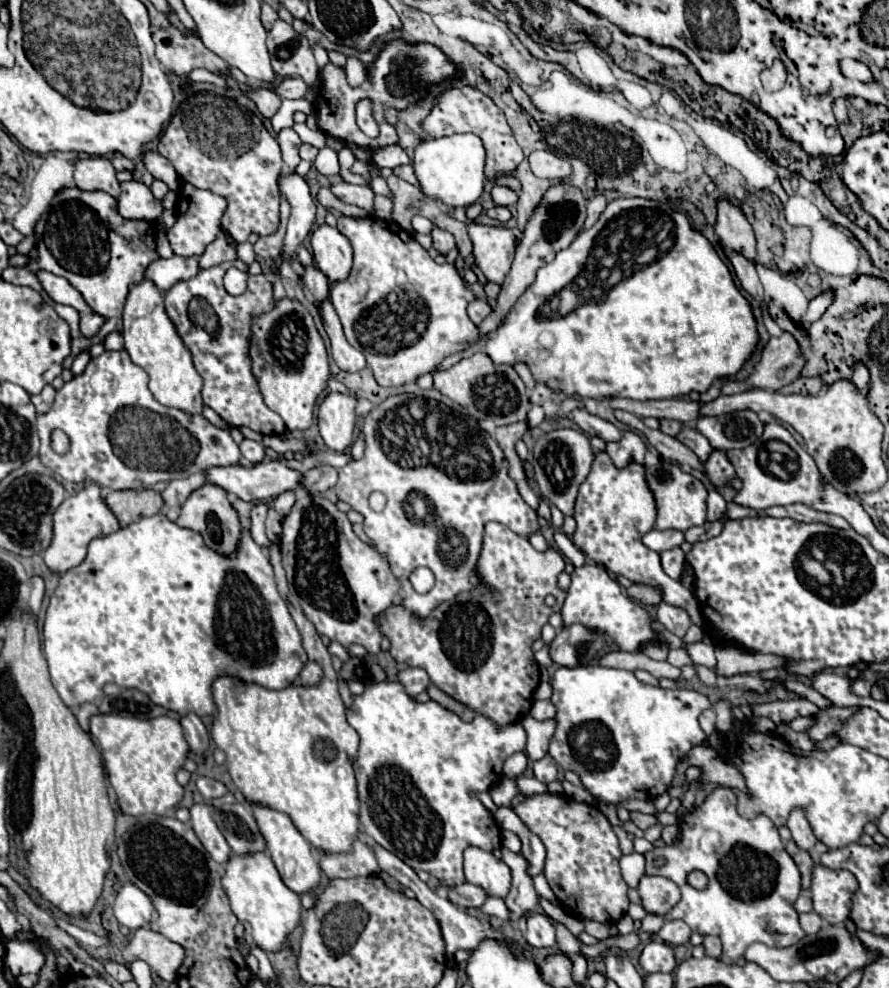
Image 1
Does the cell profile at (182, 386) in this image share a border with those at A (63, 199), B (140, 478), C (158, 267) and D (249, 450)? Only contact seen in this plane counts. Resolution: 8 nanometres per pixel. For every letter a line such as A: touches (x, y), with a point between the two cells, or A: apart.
A: touches (125, 303)
B: touches (151, 391)
C: touches (154, 285)
D: apart

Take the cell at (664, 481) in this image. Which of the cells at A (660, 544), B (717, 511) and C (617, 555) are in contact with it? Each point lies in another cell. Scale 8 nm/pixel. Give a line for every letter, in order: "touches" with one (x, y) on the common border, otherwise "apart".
A: touches (669, 529)
B: touches (706, 503)
C: touches (652, 495)

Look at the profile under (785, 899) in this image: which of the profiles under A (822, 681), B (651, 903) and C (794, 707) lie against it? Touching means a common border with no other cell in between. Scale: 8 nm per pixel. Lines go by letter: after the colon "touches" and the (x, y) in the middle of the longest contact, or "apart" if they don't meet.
A: apart
B: touches (673, 882)
C: apart

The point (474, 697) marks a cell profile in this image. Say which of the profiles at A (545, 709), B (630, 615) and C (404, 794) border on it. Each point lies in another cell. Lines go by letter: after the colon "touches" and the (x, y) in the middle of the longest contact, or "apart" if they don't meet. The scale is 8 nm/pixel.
A: touches (529, 707)
B: touches (563, 601)
C: touches (495, 722)

